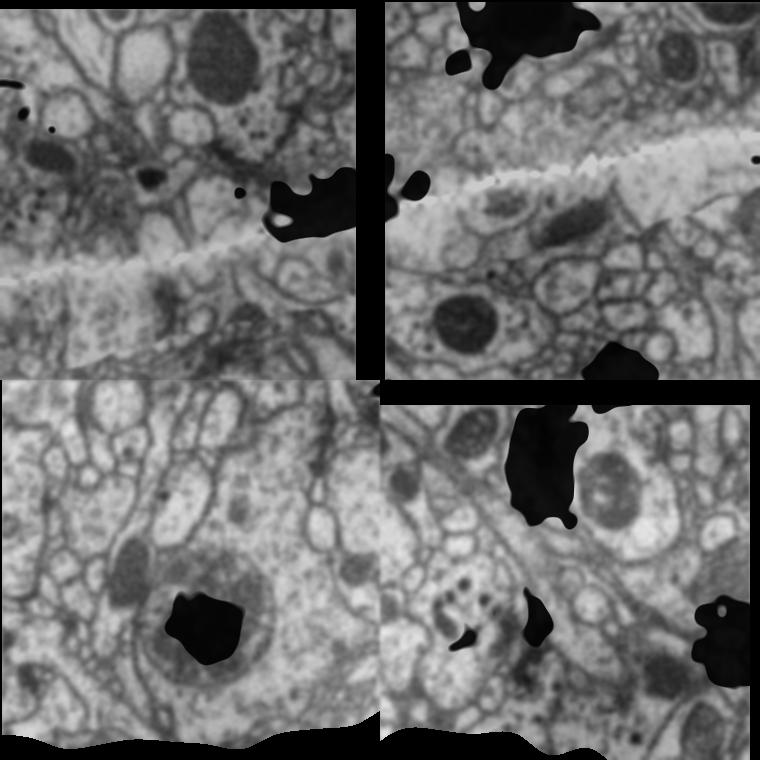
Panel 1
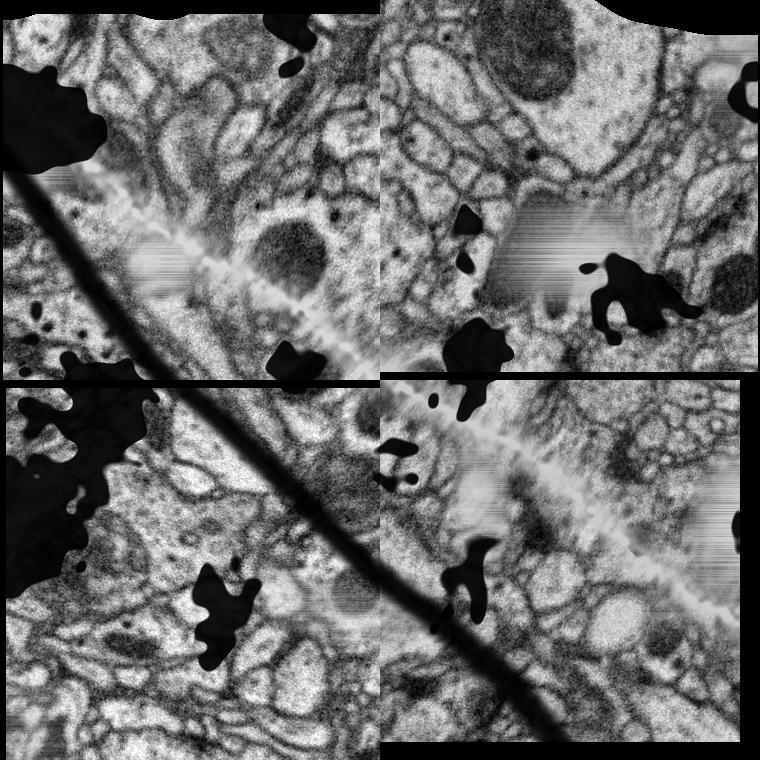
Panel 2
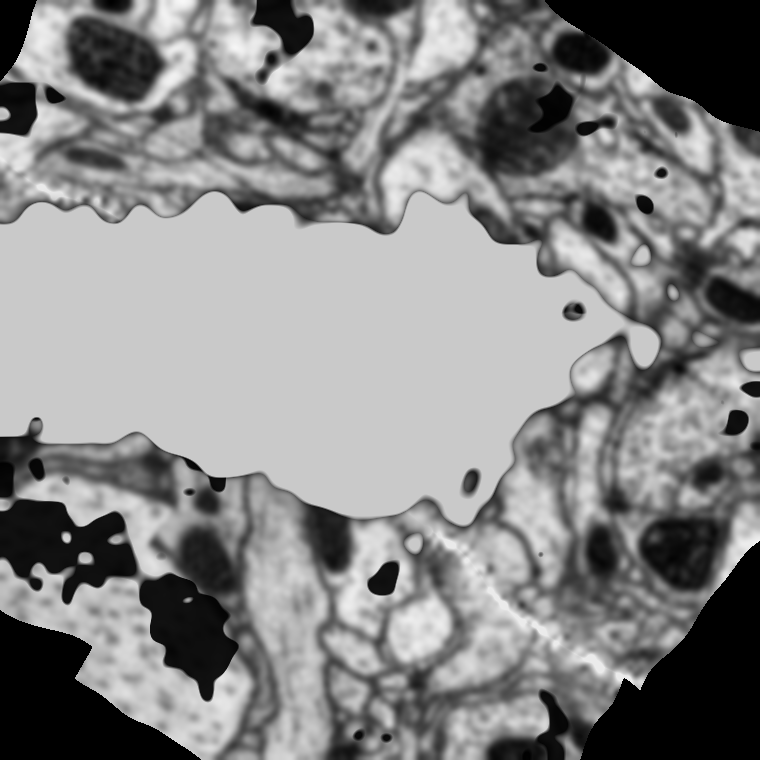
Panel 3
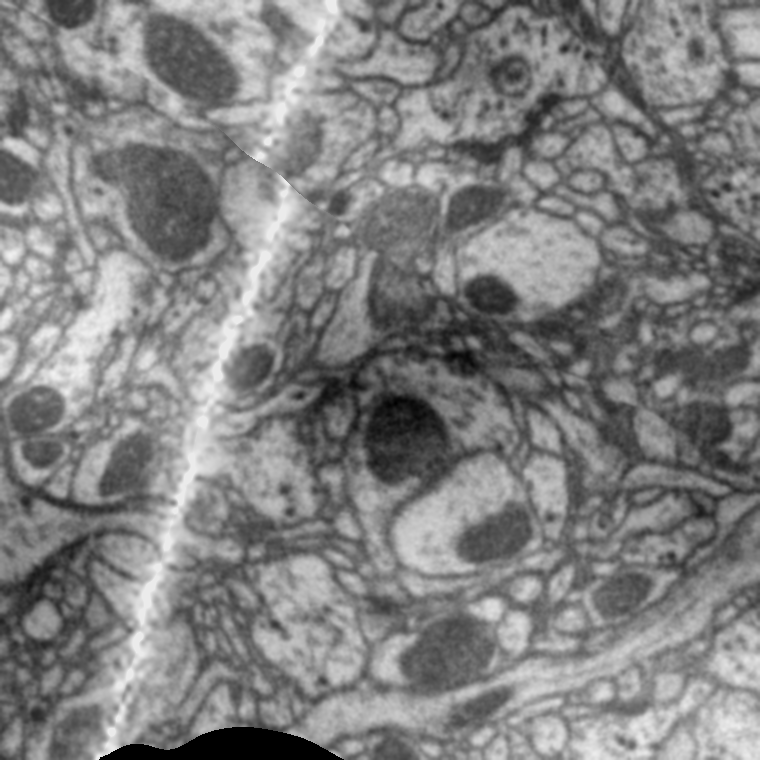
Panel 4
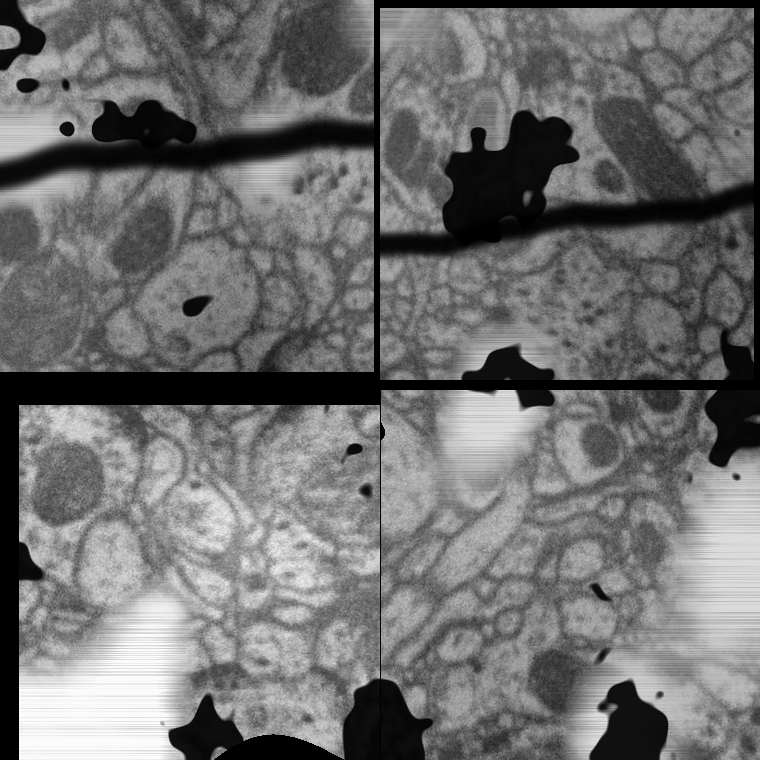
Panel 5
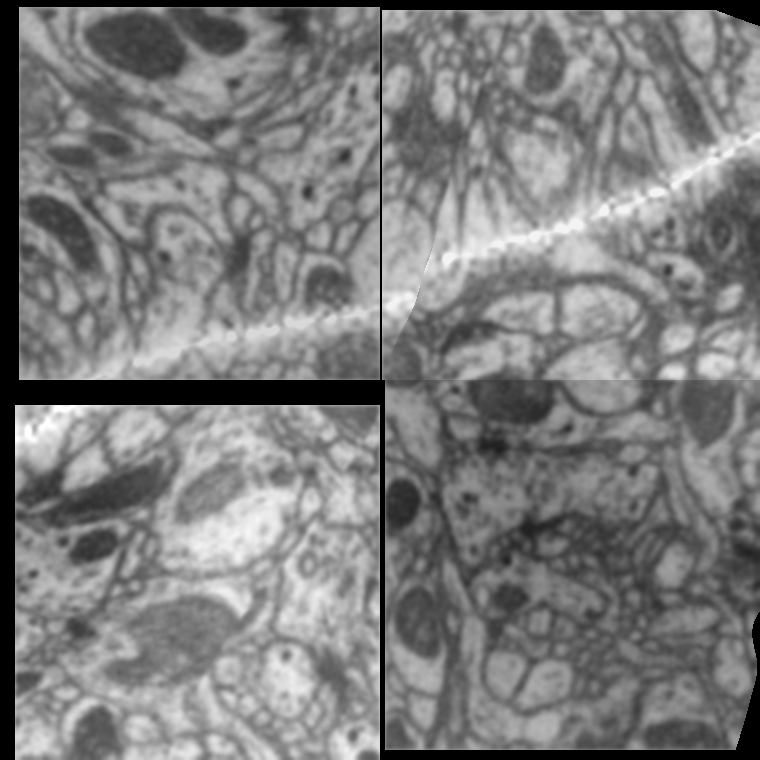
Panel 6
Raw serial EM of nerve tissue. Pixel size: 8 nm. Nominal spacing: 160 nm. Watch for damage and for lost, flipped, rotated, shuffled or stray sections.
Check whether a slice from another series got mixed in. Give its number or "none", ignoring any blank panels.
3

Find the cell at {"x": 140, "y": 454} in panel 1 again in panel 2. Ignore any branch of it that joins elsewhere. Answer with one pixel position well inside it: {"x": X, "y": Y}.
{"x": 255, "y": 689}

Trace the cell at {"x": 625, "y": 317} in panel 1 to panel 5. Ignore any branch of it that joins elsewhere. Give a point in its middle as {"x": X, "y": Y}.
{"x": 59, "y": 48}

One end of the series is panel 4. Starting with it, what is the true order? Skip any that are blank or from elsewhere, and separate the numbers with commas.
4, 6, 5, 2, 1

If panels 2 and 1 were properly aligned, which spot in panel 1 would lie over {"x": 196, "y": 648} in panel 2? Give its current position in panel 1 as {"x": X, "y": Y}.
{"x": 143, "y": 505}

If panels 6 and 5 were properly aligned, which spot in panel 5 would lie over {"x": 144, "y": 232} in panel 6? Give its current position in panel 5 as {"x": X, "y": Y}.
{"x": 118, "y": 89}

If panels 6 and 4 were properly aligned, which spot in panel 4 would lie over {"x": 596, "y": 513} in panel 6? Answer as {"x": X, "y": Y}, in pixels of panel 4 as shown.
{"x": 289, "y": 572}

